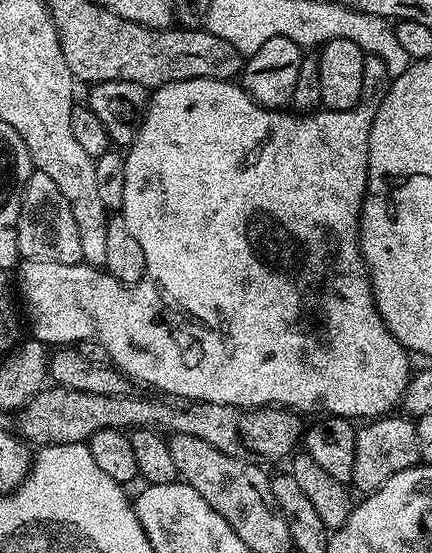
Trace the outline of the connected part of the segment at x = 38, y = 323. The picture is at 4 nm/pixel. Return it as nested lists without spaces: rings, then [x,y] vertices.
[[[366,55],[360,100],[355,109],[322,108],[301,116],[285,109],[264,108],[259,102],[254,102],[252,96],[237,81],[225,78],[180,80],[157,87],[150,95],[150,106],[142,120],[142,129],[125,151],[122,206],[134,206],[134,222],[142,222],[140,248],[144,248],[145,278],[133,284],[123,284],[102,268],[85,264],[52,264],[48,260],[22,258],[16,267],[16,290],[20,295],[21,305],[22,302],[26,305],[26,314],[30,317],[29,333],[50,348],[66,348],[79,342],[95,342],[109,347],[110,338],[118,338],[121,334],[138,334],[139,380],[163,390],[166,393],[163,395],[174,400],[232,404],[239,408],[280,406],[295,412],[326,409],[322,411],[327,415],[351,420],[373,420],[389,415],[393,411],[390,409],[397,407],[406,397],[406,388],[412,377],[411,355],[406,347],[394,339],[374,303],[374,290],[370,286],[370,272],[360,248],[358,227],[362,220],[362,201],[366,195],[368,180],[370,126],[375,123],[378,106],[383,103],[384,96],[390,90],[391,81],[384,60]]]

